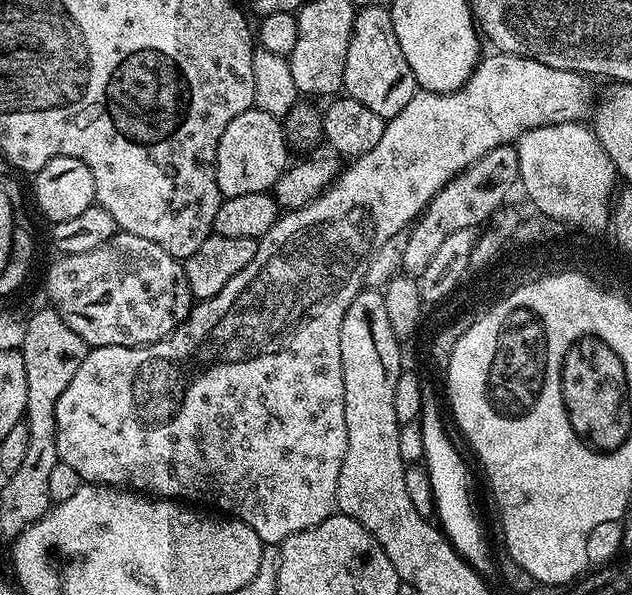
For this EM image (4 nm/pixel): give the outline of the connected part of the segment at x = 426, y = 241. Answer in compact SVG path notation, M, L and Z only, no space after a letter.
M503 144L499 148L489 150L489 154L482 156L473 166L469 166L459 176L454 176L450 182L439 191L432 200L427 203L426 208L419 213L417 219L410 225L405 242L405 254L403 255L402 271L408 276L418 278L425 270L432 257L436 256L436 251L440 249L449 234L456 233L457 230L466 228L478 229L486 225L496 212L504 207L507 195L511 192L511 187L519 184L519 150L518 147L510 144Z

